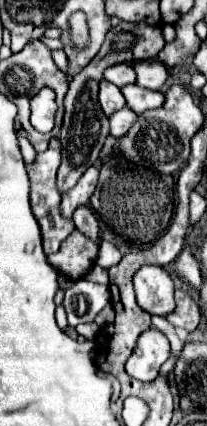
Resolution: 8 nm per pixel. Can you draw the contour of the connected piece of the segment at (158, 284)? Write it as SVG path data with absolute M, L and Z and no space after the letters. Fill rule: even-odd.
M142 266L134 274L136 302L144 312L168 316L174 310L174 282L164 268Z

